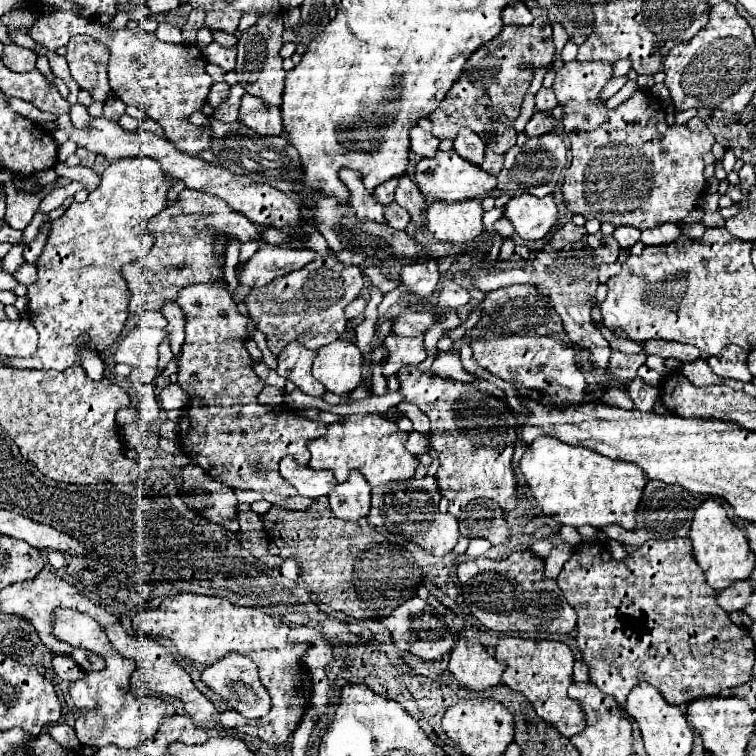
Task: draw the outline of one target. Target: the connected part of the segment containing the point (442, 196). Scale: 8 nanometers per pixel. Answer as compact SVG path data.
M438 150L434 158L422 158L414 170L414 182L428 200L444 200L444 202L482 198L496 188L494 174L482 170L480 166L474 166L472 162L466 162L462 156L456 154L456 150L448 150L448 152Z

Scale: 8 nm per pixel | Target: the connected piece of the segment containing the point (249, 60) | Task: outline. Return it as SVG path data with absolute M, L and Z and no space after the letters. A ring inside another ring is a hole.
M260 14L258 22L244 30L238 38L238 64L236 64L236 74L238 82L244 86L244 90L252 96L262 98L264 102L272 106L280 106L282 102L282 90L284 90L284 68L282 68L282 58L280 58L280 46L282 46L282 18L278 14Z

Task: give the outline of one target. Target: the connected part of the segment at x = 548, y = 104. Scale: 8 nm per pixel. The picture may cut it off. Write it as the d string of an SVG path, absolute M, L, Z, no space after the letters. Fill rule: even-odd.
M540 88L536 92L536 110L542 110L542 112L550 112L554 106L556 106L556 98L554 98L554 90L552 88Z

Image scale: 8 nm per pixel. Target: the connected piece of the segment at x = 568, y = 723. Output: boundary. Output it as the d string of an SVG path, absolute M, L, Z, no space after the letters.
M504 636L496 646L494 658L508 664L502 674L502 684L516 692L522 692L532 702L536 714L542 720L556 726L568 738L584 730L586 718L582 714L582 706L568 698L568 686L572 684L574 654L564 642Z

